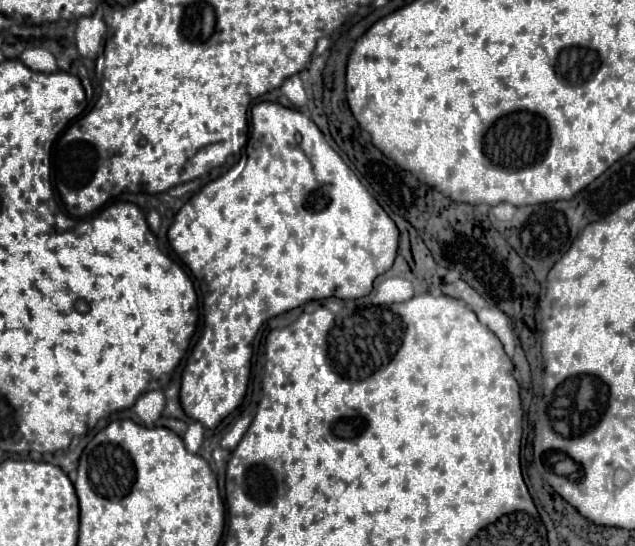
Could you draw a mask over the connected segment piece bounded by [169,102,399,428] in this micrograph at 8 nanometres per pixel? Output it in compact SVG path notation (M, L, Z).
M259 102L259 104L255 104L255 106L251 108L251 140L247 142L247 166L245 166L245 170L241 172L241 176L239 176L233 184L227 184L223 178L217 178L217 180L209 182L207 186L203 186L203 188L201 188L201 190L199 190L199 192L197 192L197 194L195 194L195 196L181 208L181 210L179 210L179 214L175 216L175 222L173 222L171 228L169 228L169 244L171 244L171 248L177 252L177 256L189 266L189 270L193 272L193 276L199 280L199 288L201 288L201 294L203 294L203 318L205 318L205 328L203 328L203 334L201 334L199 342L195 344L191 356L187 358L187 366L185 366L185 370L183 370L183 382L181 382L181 406L183 406L185 414L191 416L193 420L199 420L199 422L201 422L203 426L207 426L207 428L215 428L223 418L227 418L227 416L229 416L229 414L243 402L243 396L245 396L245 392L247 392L249 372L251 372L251 356L253 356L251 344L253 344L253 338L255 338L255 334L259 332L259 328L261 328L269 318L273 318L273 316L277 316L277 314L283 314L283 312L289 312L289 310L297 308L297 306L303 306L303 304L307 304L307 302L311 302L311 300L323 300L323 298L329 298L329 296L335 296L335 298L341 298L341 300L367 296L367 294L373 290L373 282L375 282L375 278L381 276L385 270L391 268L391 264L393 264L393 260L395 260L395 256L397 256L397 242L399 242L399 230L397 230L395 222L387 216L387 212L379 206L379 202L369 194L369 190L361 184L361 180L349 170L349 166L343 162L343 158L341 158L341 156L339 156L339 154L325 142L321 130L315 126L315 122L313 122L311 118L307 118L307 116L305 116L303 112L299 112L299 110L285 108L285 106L277 104L277 102Z

